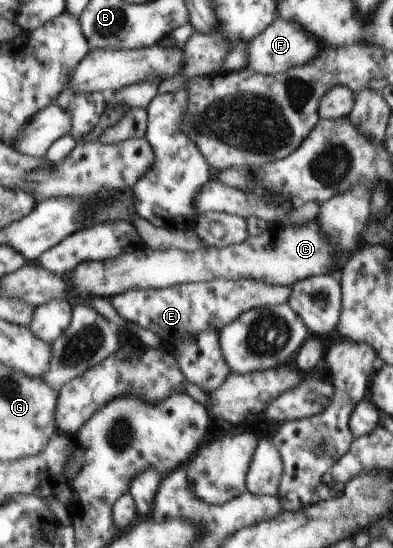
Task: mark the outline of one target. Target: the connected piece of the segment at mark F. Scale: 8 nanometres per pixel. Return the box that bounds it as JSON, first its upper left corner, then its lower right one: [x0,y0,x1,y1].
[247,18,321,75]

